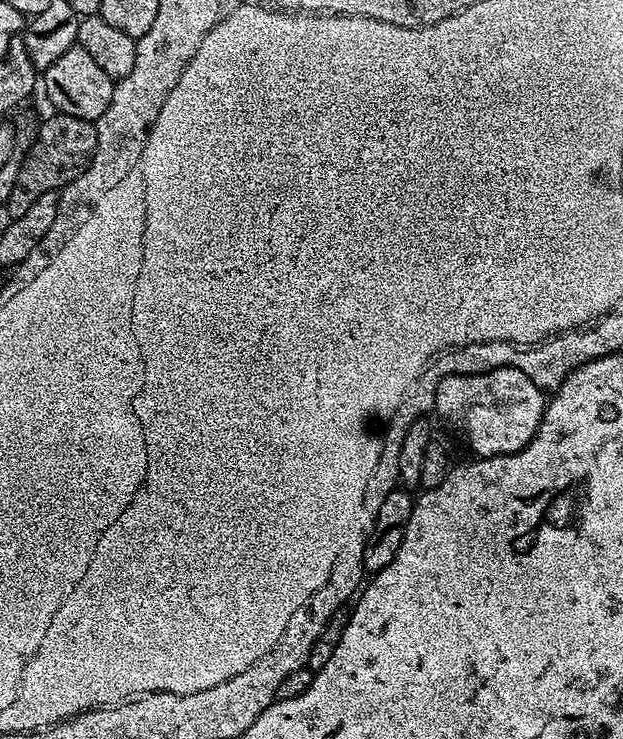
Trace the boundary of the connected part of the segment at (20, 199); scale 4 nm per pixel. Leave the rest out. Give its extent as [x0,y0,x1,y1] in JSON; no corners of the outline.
[6,114,96,218]

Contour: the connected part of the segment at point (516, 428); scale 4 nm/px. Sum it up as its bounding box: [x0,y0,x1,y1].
[435,368,546,457]

